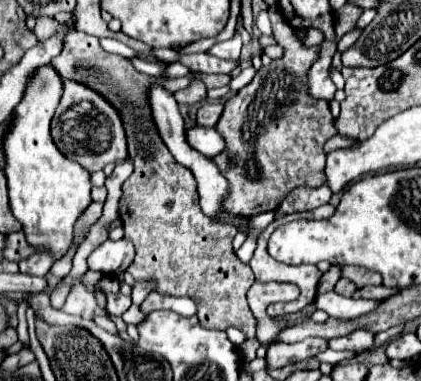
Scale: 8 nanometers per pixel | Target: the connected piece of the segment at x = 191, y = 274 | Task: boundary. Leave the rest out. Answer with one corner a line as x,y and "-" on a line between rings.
71,29
63,45
63,53
53,61
61,79
73,79
103,99
107,99
119,113
125,133
127,151
135,165
131,177
123,183
123,195
119,201
121,223
125,237
135,245
137,255
127,269
135,279
155,279
157,289
167,295
189,295
199,303
199,321
205,329
225,331
227,327
241,329
249,339
255,337
255,317
249,311
245,293
255,282
255,276
247,263
241,263
232,246
237,229
229,223
217,223
203,215
199,209
199,197
195,197
195,179
189,169
183,169
169,153
159,137
159,131
151,117
149,89
163,85
175,93
185,89
193,77
199,77
207,89
229,85
231,75
201,75
189,73
181,79
155,79
135,71
129,59
105,53
99,39
87,37

